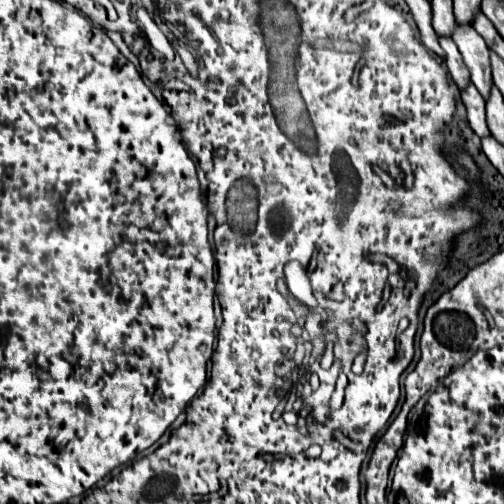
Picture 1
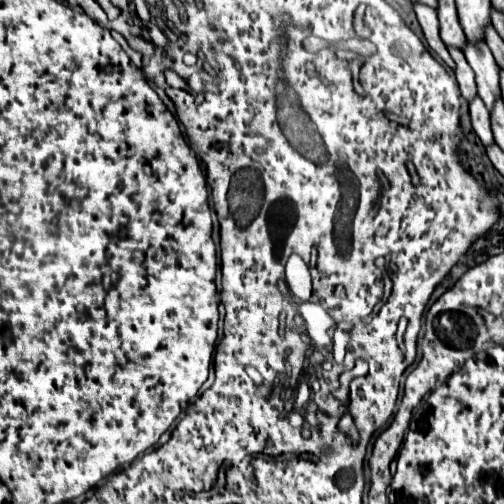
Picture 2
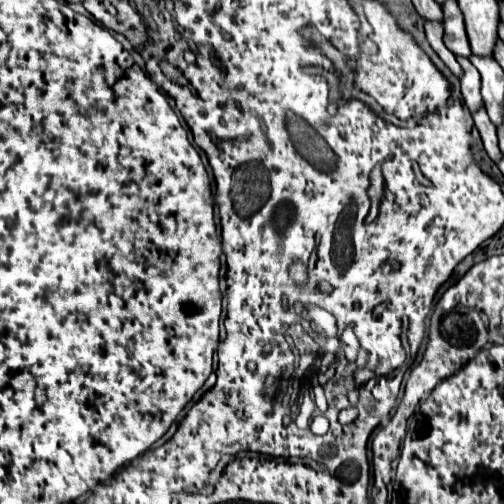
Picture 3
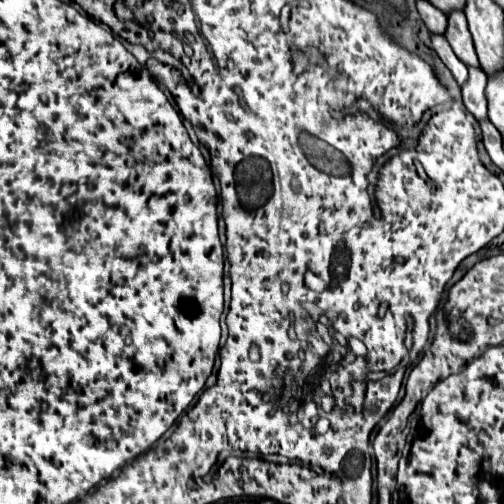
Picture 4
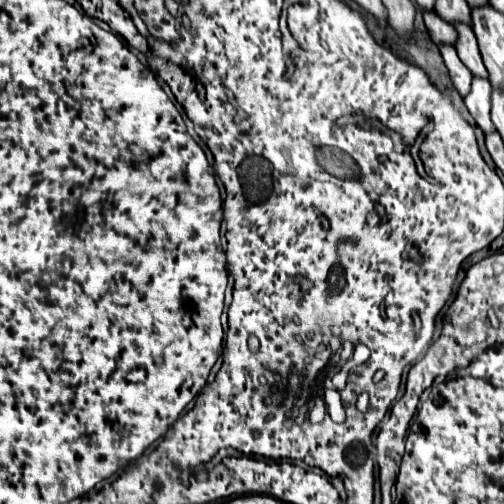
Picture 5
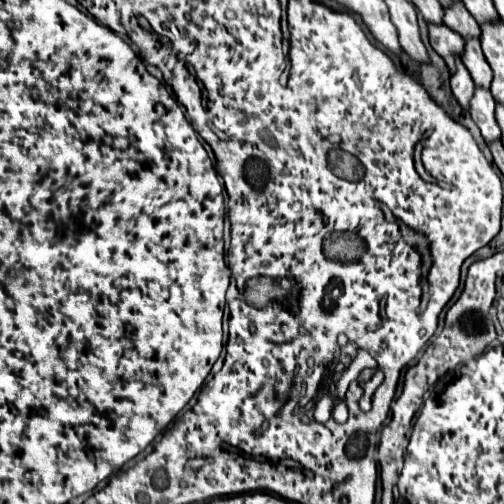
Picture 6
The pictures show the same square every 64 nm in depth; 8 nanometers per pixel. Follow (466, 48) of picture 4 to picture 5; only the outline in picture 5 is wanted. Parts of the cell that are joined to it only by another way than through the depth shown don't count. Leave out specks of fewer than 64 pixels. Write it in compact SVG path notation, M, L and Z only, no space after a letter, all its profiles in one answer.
M456 24L458 30L458 42L456 42L456 50L460 60L464 62L464 66L480 78L488 78L488 70L484 68L478 44L476 44L476 36L472 32L472 28L468 28L466 24Z

